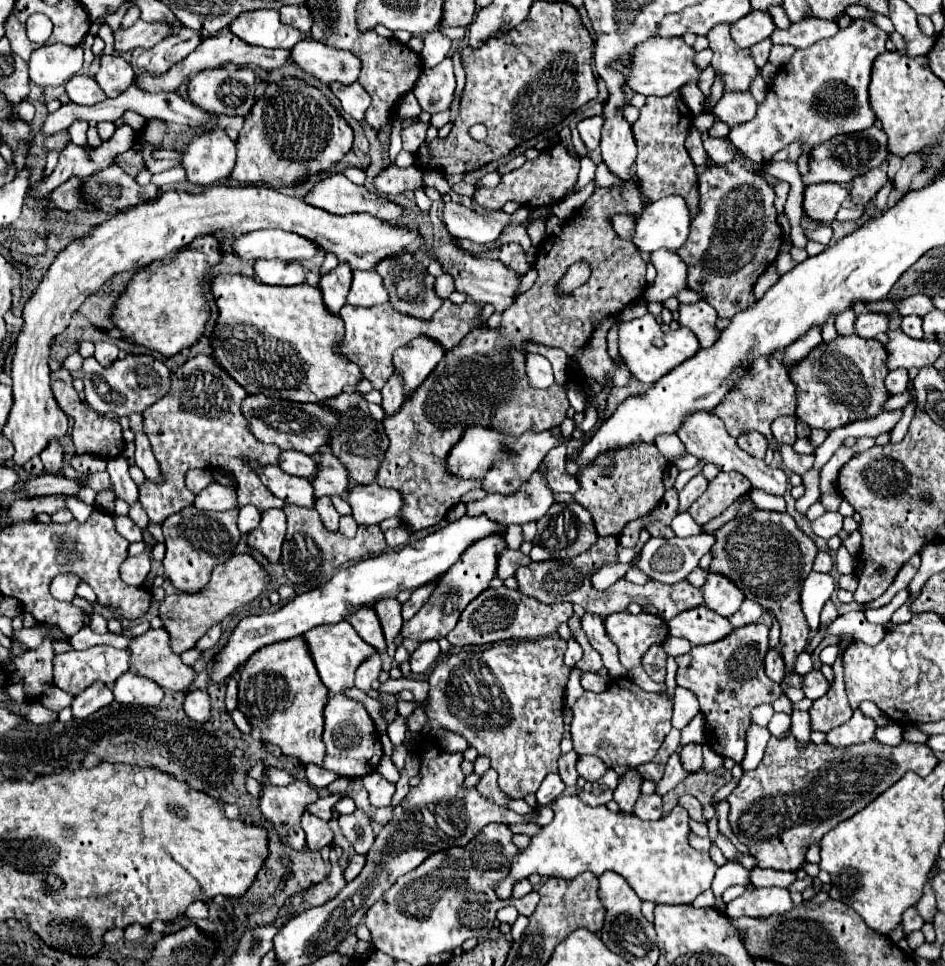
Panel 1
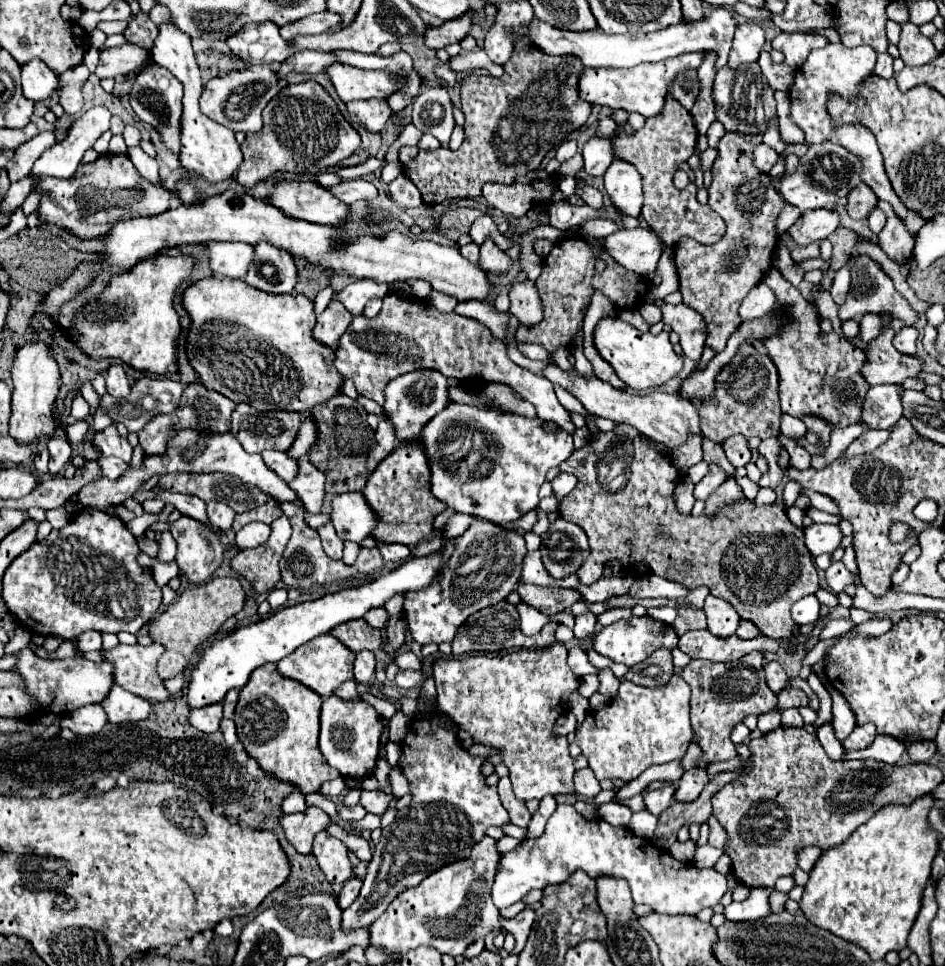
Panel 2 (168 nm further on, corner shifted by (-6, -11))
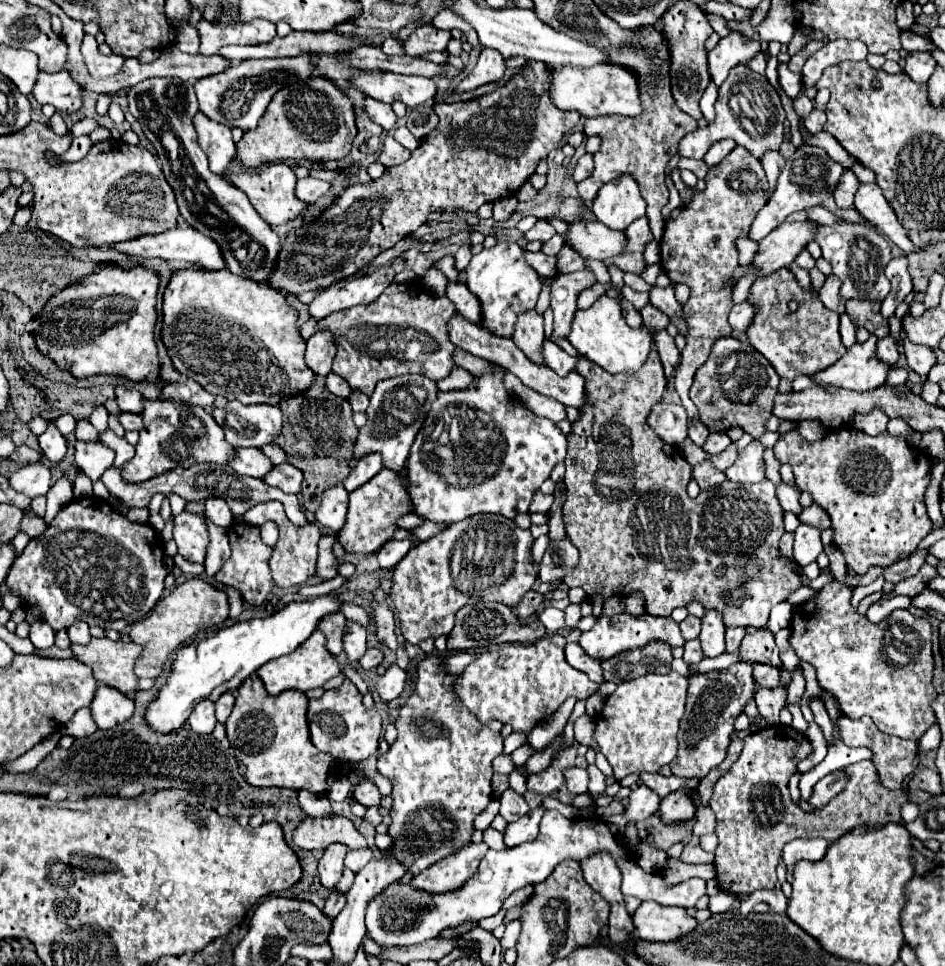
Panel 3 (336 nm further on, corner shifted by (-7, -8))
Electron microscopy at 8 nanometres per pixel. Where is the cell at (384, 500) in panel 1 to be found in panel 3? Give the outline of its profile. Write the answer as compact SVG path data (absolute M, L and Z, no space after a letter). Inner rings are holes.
M334 485L324 491L322 505L316 511L316 521L332 531L340 531L344 527L344 515L348 511L348 493L342 489L342 485Z

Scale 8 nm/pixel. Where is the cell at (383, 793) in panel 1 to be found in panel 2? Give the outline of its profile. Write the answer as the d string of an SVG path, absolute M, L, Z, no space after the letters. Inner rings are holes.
M363 790L361 792L361 806L367 812L377 814L377 816L381 816L389 808L391 800L393 800L393 794L385 794L381 790Z

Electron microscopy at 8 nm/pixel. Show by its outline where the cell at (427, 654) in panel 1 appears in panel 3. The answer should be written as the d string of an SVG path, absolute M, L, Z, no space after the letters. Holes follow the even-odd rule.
M390 665L388 673L378 677L376 681L376 693L380 703L390 703L404 691L406 683L406 671L402 671L398 665Z

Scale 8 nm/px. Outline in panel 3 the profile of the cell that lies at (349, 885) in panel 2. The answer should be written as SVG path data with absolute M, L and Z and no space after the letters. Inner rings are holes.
M330 893L330 897L326 899L326 907L324 907L322 911L324 911L324 915L326 915L326 917L334 919L334 917L340 913L340 909L342 909L342 907L344 907L344 895Z

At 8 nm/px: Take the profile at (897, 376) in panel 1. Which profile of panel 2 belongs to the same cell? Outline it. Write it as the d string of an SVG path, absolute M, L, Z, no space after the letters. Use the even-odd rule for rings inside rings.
M883 384L879 388L871 388L867 392L867 400L863 402L863 418L861 422L871 428L893 428L903 416L903 386L899 384Z

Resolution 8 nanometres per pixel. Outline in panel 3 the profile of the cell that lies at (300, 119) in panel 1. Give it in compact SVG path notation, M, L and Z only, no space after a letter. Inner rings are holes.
M312 77L306 83L296 83L288 85L286 89L280 89L264 117L260 119L258 127L252 131L244 131L244 137L238 141L238 159L242 161L244 167L258 167L262 163L272 163L272 161L316 161L316 163L326 163L330 159L342 159L350 153L352 141L356 137L356 119L354 119L354 103L326 77Z

